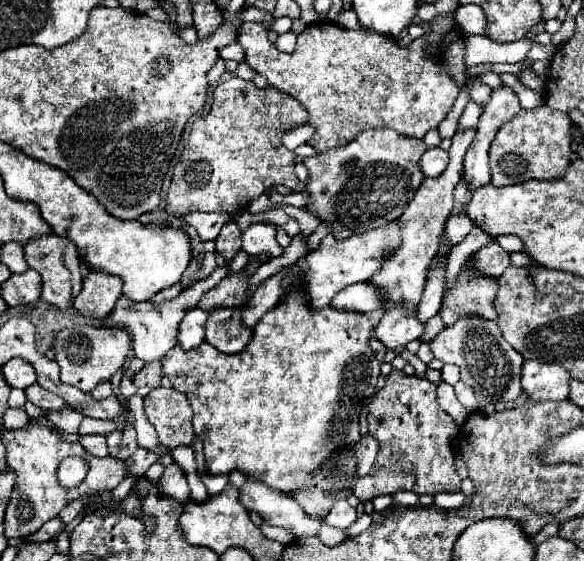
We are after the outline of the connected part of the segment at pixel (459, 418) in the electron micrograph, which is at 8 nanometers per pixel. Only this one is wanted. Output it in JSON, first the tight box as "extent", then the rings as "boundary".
{"extent":[437,382,469,426],"boundary":[[[443,382],[443,384],[437,388],[437,402],[439,402],[439,406],[455,420],[457,426],[461,426],[461,424],[467,420],[469,412],[467,412],[465,406],[455,398],[455,392],[453,392],[453,386],[451,386],[451,384]]]}

